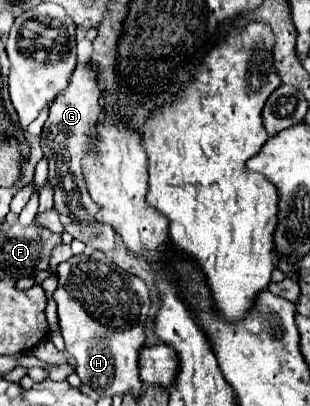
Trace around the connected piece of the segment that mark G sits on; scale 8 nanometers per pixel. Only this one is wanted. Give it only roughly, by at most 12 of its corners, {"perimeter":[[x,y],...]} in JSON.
{"perimeter":[[94,63],[76,65],[42,129],[54,209],[74,223],[98,207],[82,181],[102,111]]}

